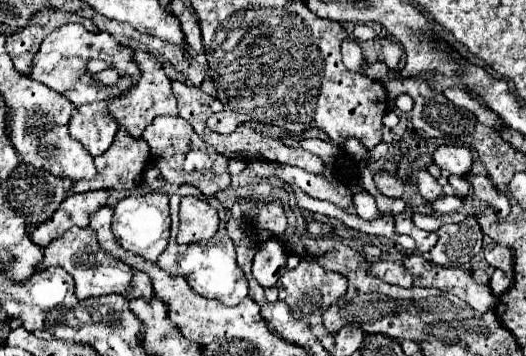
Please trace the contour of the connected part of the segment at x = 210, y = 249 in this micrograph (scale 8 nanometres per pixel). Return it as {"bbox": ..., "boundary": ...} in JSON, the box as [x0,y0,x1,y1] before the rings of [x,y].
{"bbox":[158,185,248,305],"boundary":[[[180,185],[178,191],[170,197],[170,217],[172,217],[172,227],[170,227],[170,241],[166,251],[158,257],[160,269],[164,269],[168,275],[182,275],[188,285],[204,297],[212,297],[224,305],[236,305],[248,295],[248,281],[244,277],[244,271],[236,263],[236,253],[230,237],[226,235],[226,221],[220,219],[220,229],[212,239],[200,241],[200,243],[190,243],[190,245],[178,245],[176,243],[176,231],[178,231],[178,205],[180,199],[188,195],[188,185]]]}

